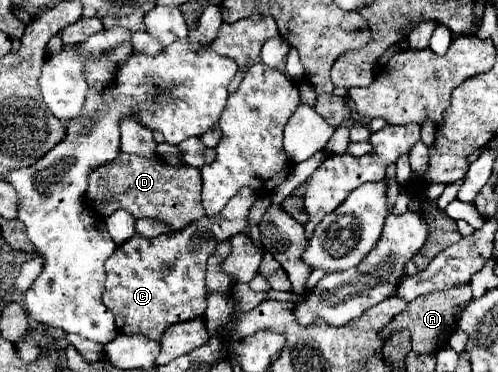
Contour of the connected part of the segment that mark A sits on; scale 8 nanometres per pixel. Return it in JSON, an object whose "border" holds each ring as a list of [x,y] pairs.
{"border":[[[468,285],[462,287],[452,287],[452,289],[444,289],[444,291],[432,291],[428,295],[420,295],[418,299],[414,299],[412,303],[406,305],[406,309],[402,313],[398,313],[394,317],[394,321],[390,321],[382,331],[380,337],[386,339],[392,333],[400,331],[400,329],[408,329],[412,333],[412,351],[414,353],[426,353],[426,355],[436,355],[448,341],[448,337],[456,331],[456,305],[468,303],[472,301],[472,291]]]}

